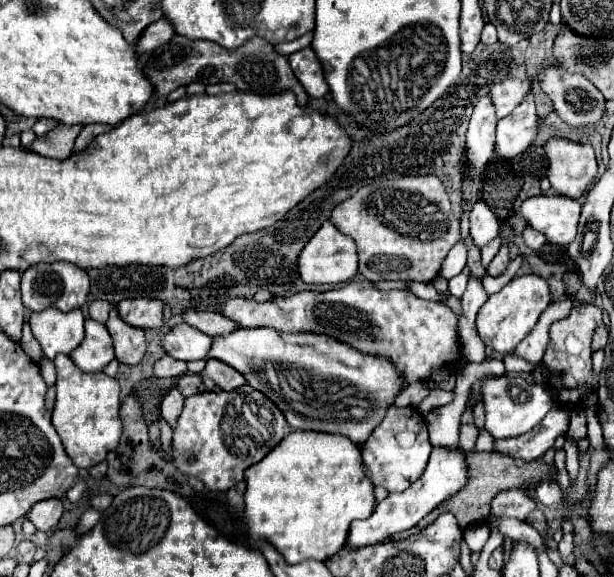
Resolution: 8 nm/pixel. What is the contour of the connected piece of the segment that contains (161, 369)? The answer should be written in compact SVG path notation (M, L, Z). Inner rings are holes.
M163 355L159 361L155 361L153 375L155 377L181 377L187 373L187 363L177 361L171 355Z

